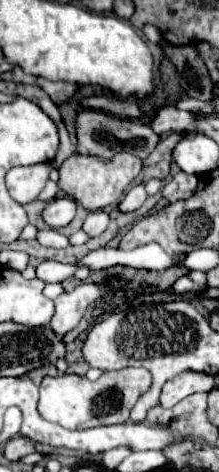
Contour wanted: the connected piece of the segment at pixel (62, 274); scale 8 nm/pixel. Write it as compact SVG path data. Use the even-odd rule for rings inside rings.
M44 260L36 266L36 276L44 282L64 282L66 278L70 278L76 272L76 268L78 266L68 266L68 264Z

